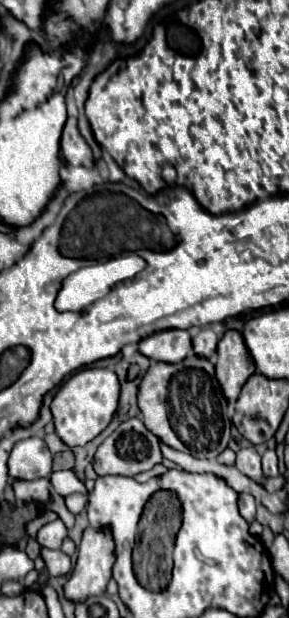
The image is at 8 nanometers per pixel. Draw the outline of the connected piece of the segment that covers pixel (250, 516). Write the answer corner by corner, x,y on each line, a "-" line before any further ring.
241,493
239,495
239,511
249,523
253,523
255,521
255,499
247,493

